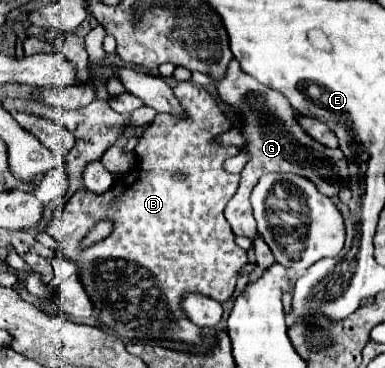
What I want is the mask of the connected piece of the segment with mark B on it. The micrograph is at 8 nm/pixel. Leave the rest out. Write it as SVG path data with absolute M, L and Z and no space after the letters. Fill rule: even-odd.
M191 81L179 83L173 91L189 117L181 121L169 115L155 117L137 145L141 175L135 169L127 173L125 179L119 177L115 189L103 195L95 195L87 189L77 191L65 207L55 213L57 219L47 229L47 233L61 243L63 253L77 261L83 285L93 297L97 319L115 331L123 343L157 343L157 339L185 343L201 341L199 327L195 327L181 309L181 293L197 291L217 301L227 301L235 291L239 269L247 263L247 253L235 245L235 233L223 215L225 205L239 187L239 175L231 175L223 169L223 161L237 155L239 149L217 143L217 137L233 127L231 113L227 115L207 89ZM101 219L115 221L113 233L93 247L83 249L81 239Z

